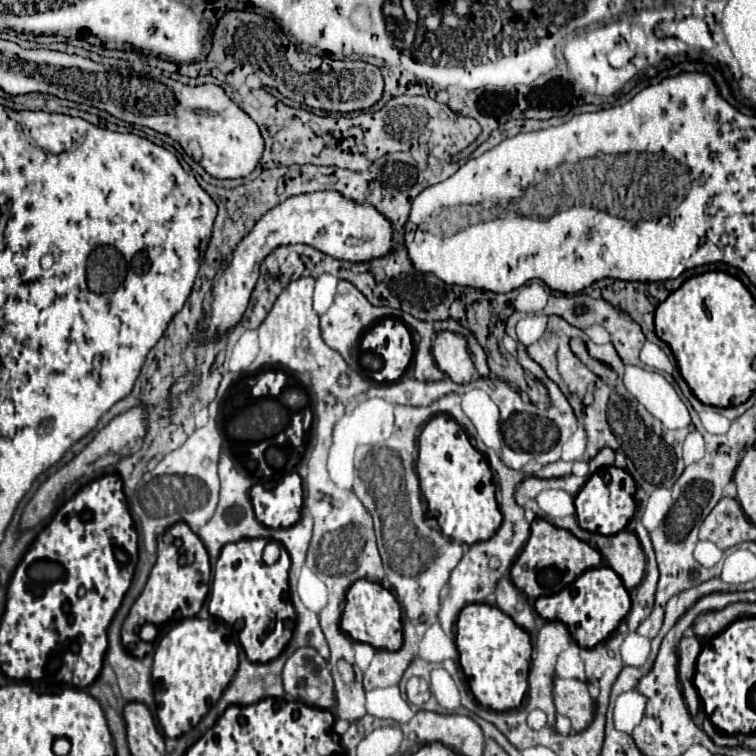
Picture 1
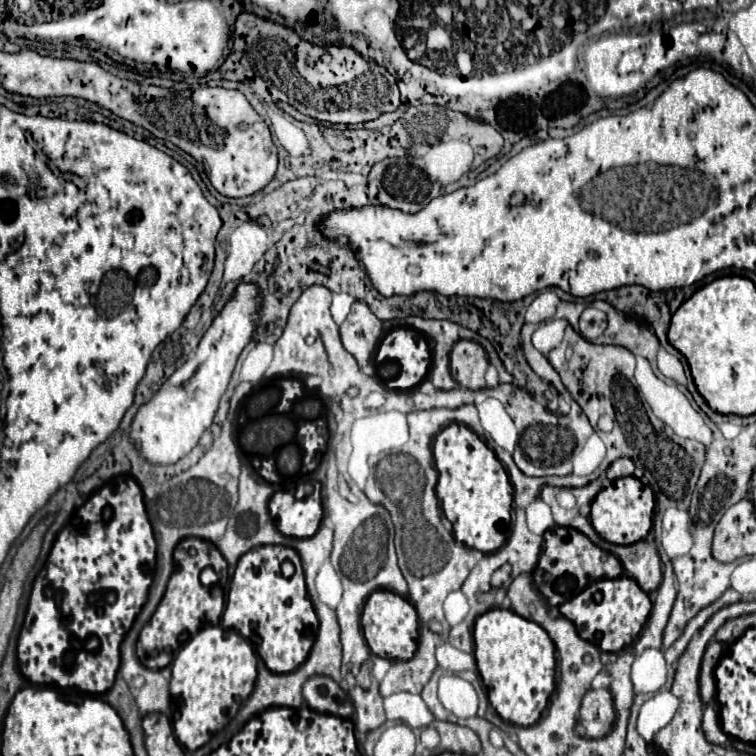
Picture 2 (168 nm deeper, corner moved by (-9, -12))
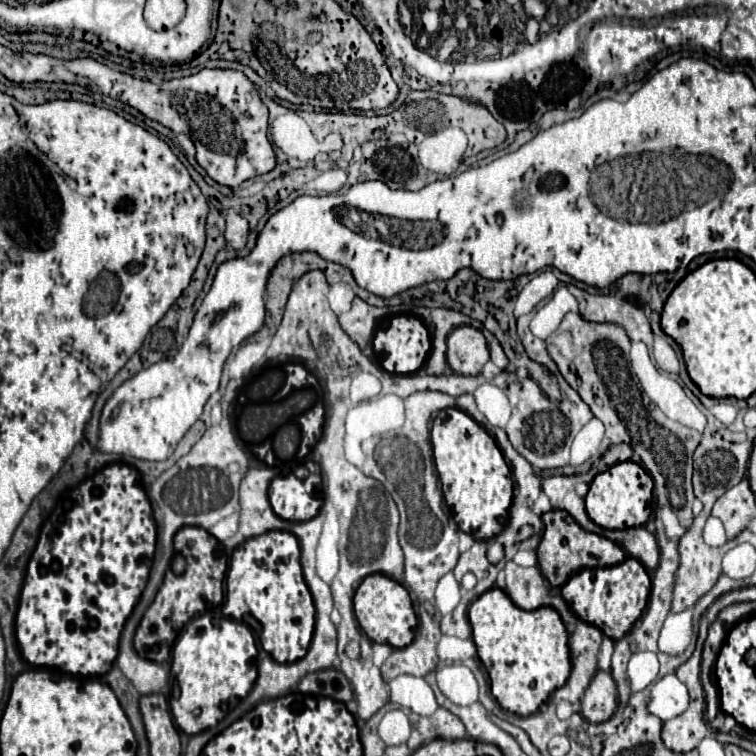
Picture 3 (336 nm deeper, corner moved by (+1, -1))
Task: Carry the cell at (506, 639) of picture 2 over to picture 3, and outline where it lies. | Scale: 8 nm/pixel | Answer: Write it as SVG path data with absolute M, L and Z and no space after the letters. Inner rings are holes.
M493 587L473 601L469 621L477 655L491 679L491 693L505 711L531 715L555 689L565 685L571 673L571 653L569 635L557 609L539 607L535 611L523 611L513 605L503 589Z

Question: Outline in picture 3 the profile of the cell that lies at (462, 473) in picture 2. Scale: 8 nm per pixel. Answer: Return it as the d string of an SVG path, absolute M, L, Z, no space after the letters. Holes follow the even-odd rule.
M457 407L443 409L435 417L431 445L441 489L453 509L455 523L475 539L493 539L509 523L509 505L513 503L513 479L499 445L483 425Z

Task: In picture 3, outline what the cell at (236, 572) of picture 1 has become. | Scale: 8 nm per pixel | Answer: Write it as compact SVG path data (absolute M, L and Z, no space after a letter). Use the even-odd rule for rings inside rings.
M269 531L259 537L253 537L239 547L235 547L231 555L231 565L227 573L227 595L221 605L223 613L235 621L245 623L257 637L261 647L279 663L293 663L301 657L305 657L309 649L309 641L313 637L313 625L315 625L315 605L313 597L309 593L309 587L301 573L301 549L299 541L289 531Z

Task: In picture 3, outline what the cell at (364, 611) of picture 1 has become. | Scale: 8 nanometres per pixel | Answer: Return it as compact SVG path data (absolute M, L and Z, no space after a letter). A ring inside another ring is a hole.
M381 573L369 575L359 585L355 599L353 599L353 607L355 607L355 617L361 629L375 643L389 643L391 647L407 647L413 641L415 627L417 627L417 615L413 609L413 601L401 583Z

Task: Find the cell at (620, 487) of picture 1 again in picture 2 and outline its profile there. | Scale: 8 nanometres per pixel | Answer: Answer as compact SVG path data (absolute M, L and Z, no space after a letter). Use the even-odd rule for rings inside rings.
M633 476L619 478L595 496L591 504L591 524L597 530L597 534L607 542L621 546L635 544L649 534L653 524L653 508L655 508L655 496L649 486L641 484Z

